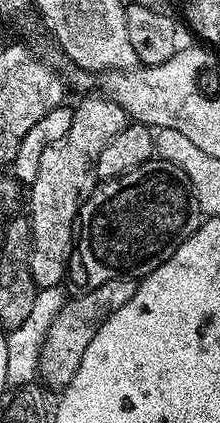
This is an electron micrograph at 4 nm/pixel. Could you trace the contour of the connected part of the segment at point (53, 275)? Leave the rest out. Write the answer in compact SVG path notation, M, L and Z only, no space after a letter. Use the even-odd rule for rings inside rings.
M102 93L87 95L73 110L73 121L65 137L53 141L45 153L41 153L41 165L37 177L29 185L31 211L29 218L33 229L33 249L29 257L29 269L33 273L36 288L57 287L64 282L67 262L75 247L79 210L95 192L97 176L95 166L101 157L101 149L121 133L129 122L124 107Z

